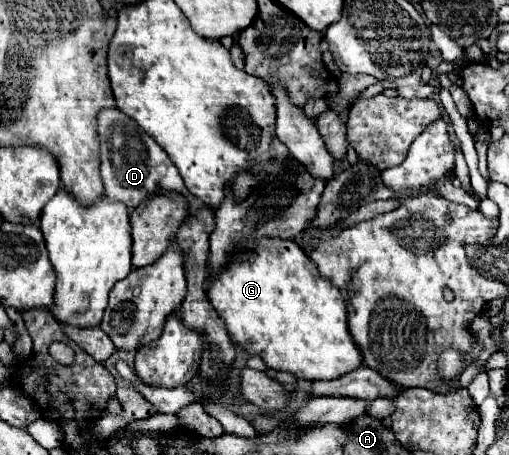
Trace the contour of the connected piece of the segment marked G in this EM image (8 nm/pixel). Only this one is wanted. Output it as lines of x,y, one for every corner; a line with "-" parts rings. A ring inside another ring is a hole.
263,240
253,248
253,252
237,256
221,276
215,276
209,284
207,296
219,318
225,322
231,340
249,354
261,356
269,368
291,372
303,380
331,380
359,368
363,364
363,356
349,332
347,304
339,288
315,268
317,266
307,258
297,242

